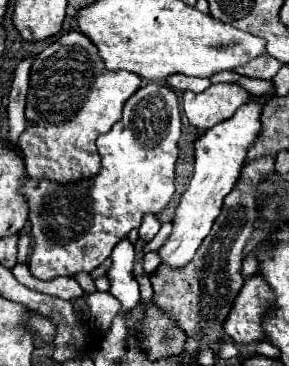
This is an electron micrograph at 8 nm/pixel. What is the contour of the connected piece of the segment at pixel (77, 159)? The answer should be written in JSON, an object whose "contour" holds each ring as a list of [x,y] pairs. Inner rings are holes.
{"contour":[[[67,31],[45,47],[33,61],[25,119],[27,127],[19,139],[19,147],[27,165],[27,175],[31,179],[49,179],[53,183],[73,183],[81,179],[93,179],[101,169],[101,157],[97,153],[95,141],[99,135],[111,131],[111,127],[121,119],[121,109],[125,101],[141,87],[141,77],[127,71],[109,71],[99,59],[97,47],[81,31]]]}

